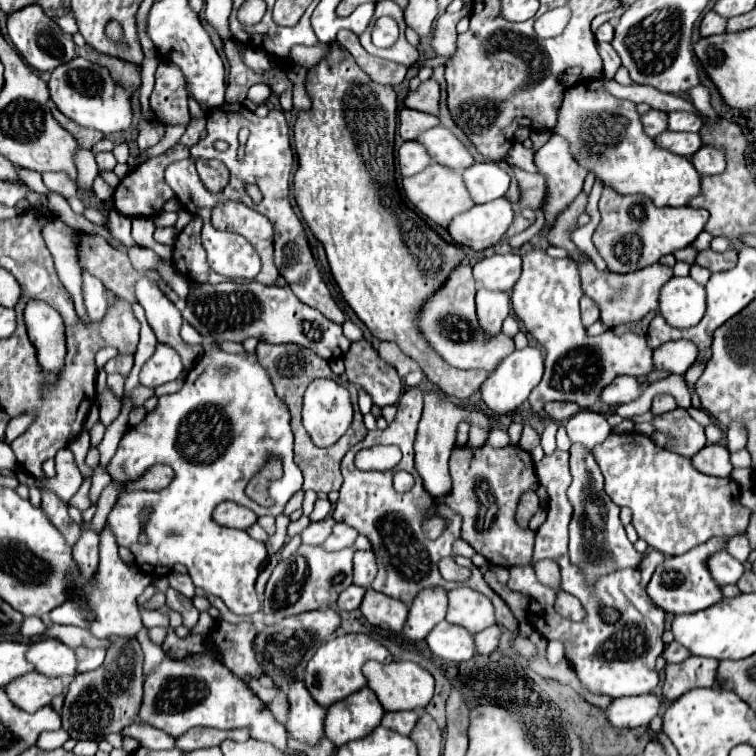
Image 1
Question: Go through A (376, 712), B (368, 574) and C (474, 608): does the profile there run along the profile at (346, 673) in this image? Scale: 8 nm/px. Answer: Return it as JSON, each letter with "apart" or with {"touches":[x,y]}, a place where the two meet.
{"A":{"touches":[347,696]},"B":"apart","C":"apart"}

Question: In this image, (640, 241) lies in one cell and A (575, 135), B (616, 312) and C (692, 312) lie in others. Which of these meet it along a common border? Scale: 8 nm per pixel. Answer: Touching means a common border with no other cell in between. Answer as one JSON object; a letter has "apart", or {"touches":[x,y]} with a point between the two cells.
{"A":{"touches":[645,196]},"B":{"touches":[634,270]},"C":"apart"}

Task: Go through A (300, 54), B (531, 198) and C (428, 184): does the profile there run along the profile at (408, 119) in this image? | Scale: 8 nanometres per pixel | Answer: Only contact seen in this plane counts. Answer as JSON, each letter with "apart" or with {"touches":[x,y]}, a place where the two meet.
{"A":"apart","B":"apart","C":"apart"}

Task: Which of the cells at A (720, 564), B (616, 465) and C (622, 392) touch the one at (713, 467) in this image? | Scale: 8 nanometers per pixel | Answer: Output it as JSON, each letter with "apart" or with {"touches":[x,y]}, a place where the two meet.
{"A":"apart","B":{"touches":[706,474]},"C":"apart"}

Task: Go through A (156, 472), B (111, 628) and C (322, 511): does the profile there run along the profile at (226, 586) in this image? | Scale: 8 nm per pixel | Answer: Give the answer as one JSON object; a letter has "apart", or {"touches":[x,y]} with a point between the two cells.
{"A":{"touches":[144,473]},"B":{"touches":[113,534]},"C":"apart"}

